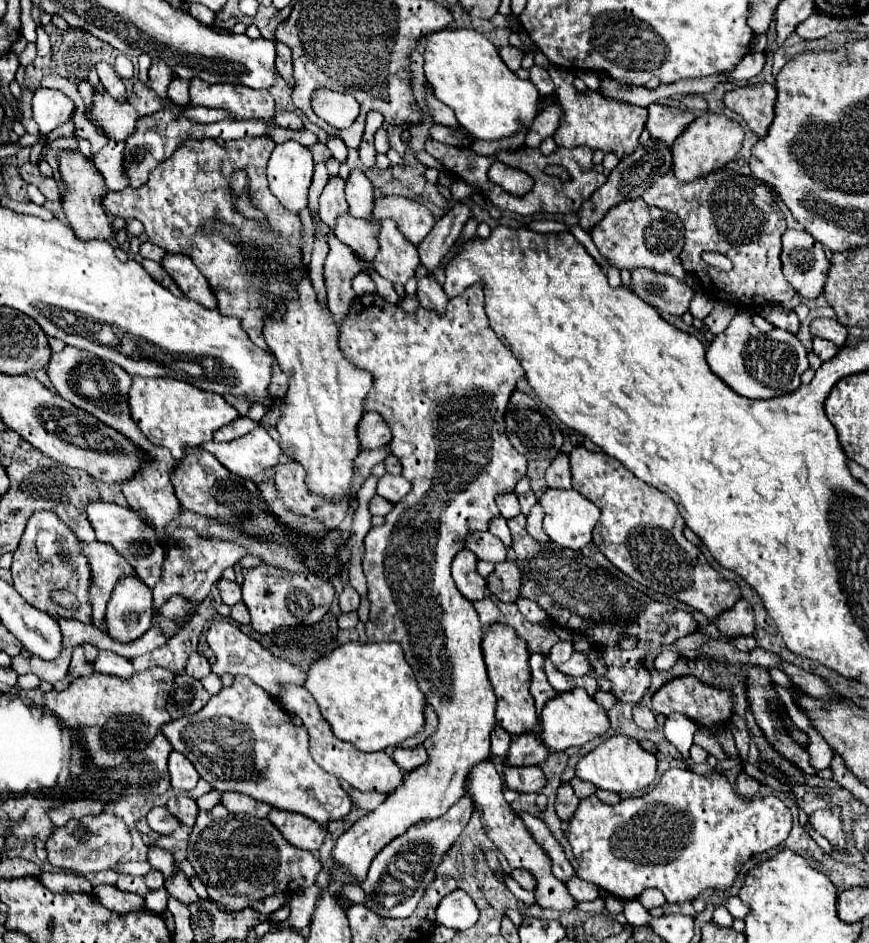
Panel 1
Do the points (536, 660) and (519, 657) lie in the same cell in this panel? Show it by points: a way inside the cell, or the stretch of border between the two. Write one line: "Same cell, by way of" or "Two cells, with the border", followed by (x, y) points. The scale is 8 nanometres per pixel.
Two cells, with the border (530, 654), (530, 690), (535, 702), (536, 714), (539, 717)

